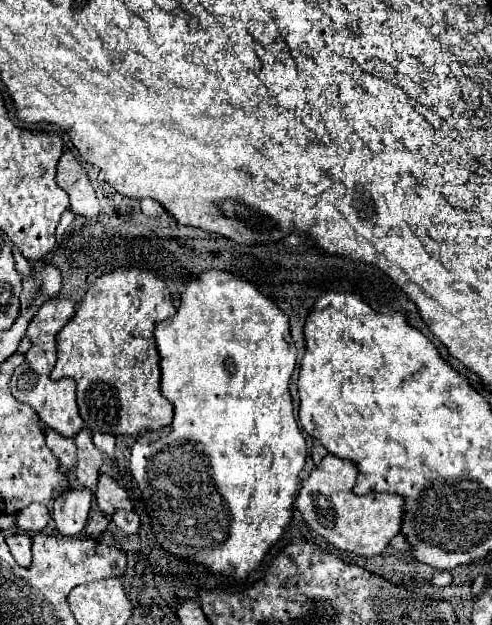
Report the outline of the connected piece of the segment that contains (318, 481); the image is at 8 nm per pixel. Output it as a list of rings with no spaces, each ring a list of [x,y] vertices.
[[[327,454],[311,474],[301,482],[295,496],[295,508],[301,512],[305,524],[319,536],[329,540],[337,550],[345,550],[357,556],[377,556],[399,534],[403,518],[403,500],[397,494],[371,492],[367,496],[355,496],[351,488],[357,480],[357,466],[349,460]]]

